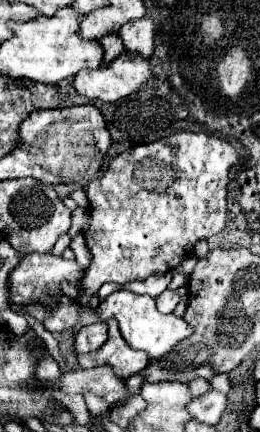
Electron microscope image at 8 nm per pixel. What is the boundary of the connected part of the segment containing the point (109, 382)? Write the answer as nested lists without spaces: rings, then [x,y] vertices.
[[[99,365],[91,369],[73,369],[61,375],[57,385],[67,393],[93,391],[101,395],[109,405],[123,401],[129,393],[125,379],[117,377],[111,365]]]

